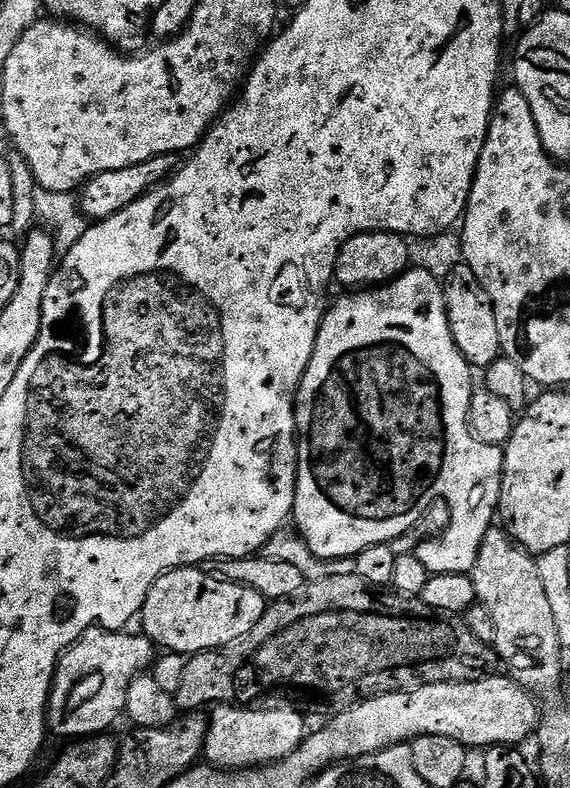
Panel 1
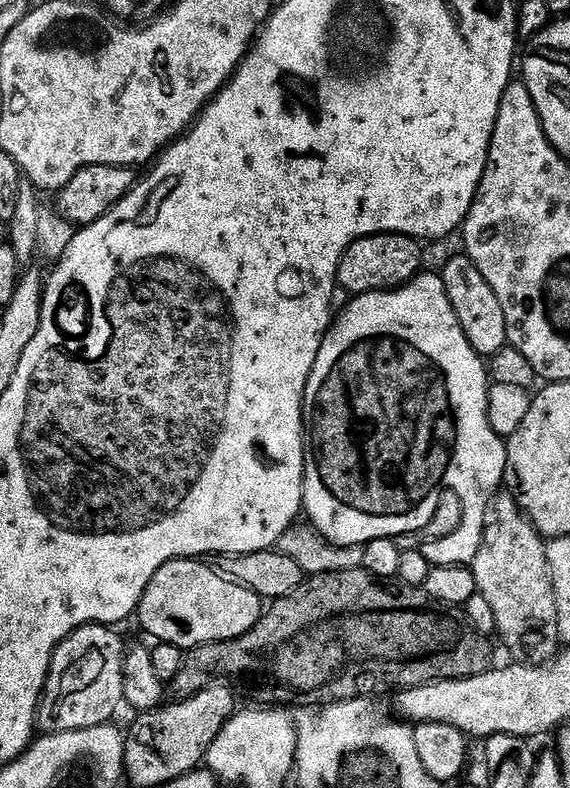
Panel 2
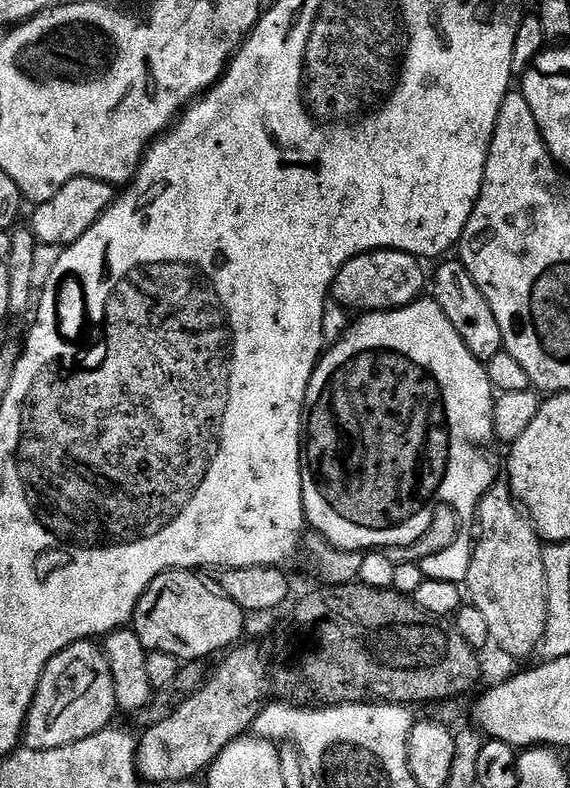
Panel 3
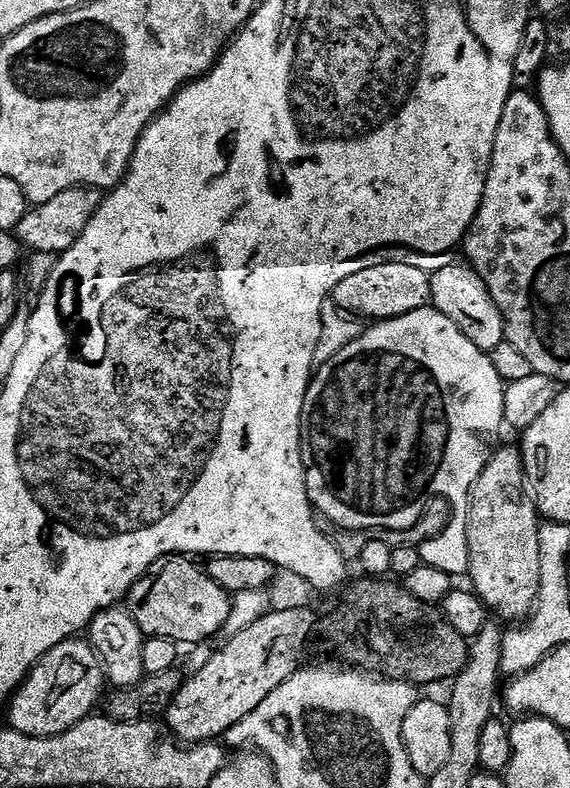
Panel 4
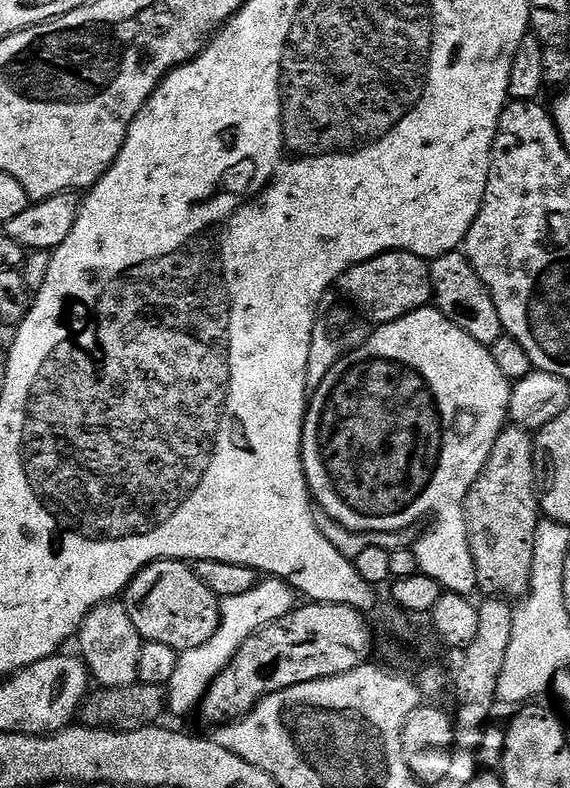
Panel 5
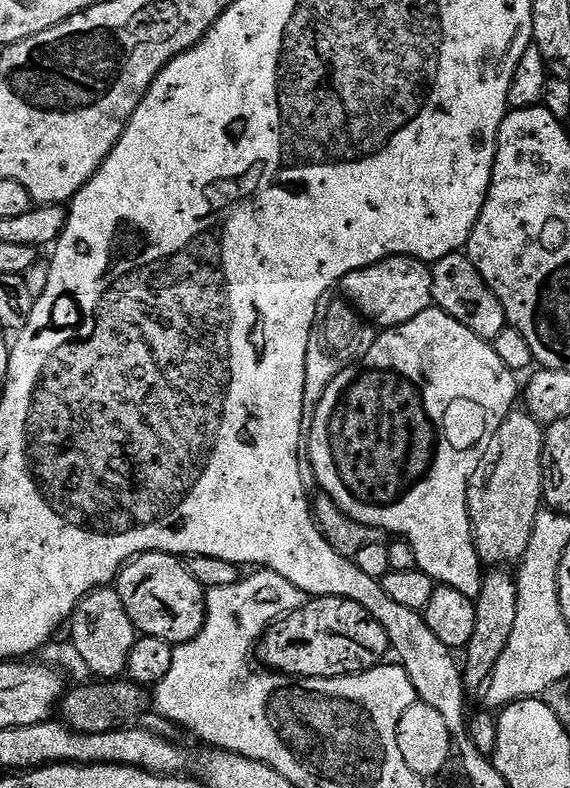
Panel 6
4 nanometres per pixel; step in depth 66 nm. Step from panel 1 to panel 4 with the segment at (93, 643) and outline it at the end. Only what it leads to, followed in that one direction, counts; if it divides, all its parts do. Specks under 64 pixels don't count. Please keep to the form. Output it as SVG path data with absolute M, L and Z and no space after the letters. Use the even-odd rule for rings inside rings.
M84 638L64 640L32 667L20 689L7 705L11 731L34 738L57 736L93 715L96 703L105 695L106 677L92 645Z

